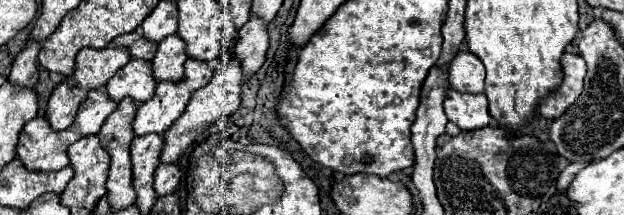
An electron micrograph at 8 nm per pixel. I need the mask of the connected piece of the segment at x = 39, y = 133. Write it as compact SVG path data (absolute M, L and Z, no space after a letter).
M38 116L22 128L16 156L28 170L56 172L68 166L66 148L68 140L64 140L64 132L52 132L48 120Z

